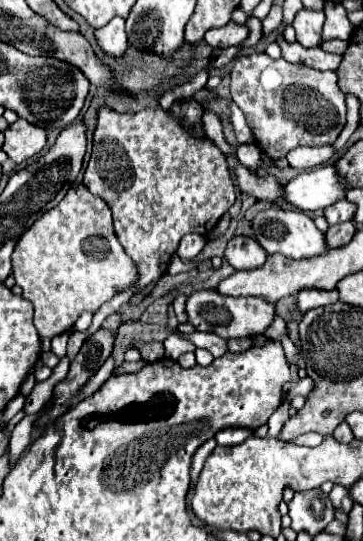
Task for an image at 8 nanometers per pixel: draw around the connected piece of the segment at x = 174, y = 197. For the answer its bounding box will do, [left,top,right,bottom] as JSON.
[68,107,236,359]

